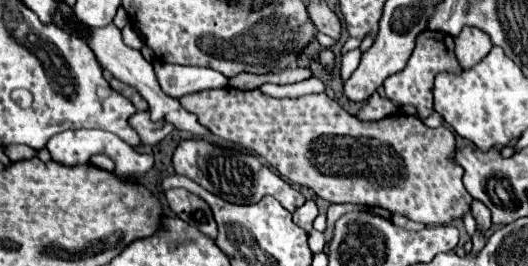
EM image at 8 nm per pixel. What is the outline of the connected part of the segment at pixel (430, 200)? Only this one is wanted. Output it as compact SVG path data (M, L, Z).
M225 87L185 95L179 101L183 109L195 113L199 123L211 129L213 135L243 145L263 163L275 167L285 179L301 187L311 187L329 203L383 207L423 225L447 225L455 219L463 219L463 215L471 211L473 199L463 187L463 169L455 161L455 135L449 127L431 129L417 117L399 113L379 121L359 121L359 117L347 113L325 93L305 95L299 99L273 99L263 95L259 89L241 91Z

